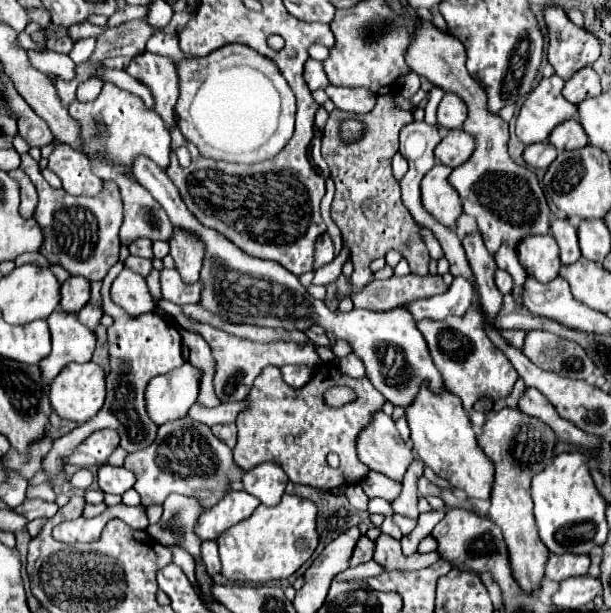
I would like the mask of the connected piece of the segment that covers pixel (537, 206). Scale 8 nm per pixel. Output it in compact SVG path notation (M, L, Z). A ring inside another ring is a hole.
M417 16L411 42L405 50L405 60L413 72L425 76L441 90L457 94L467 104L469 116L463 122L463 130L475 136L475 152L465 164L451 172L449 182L459 192L463 200L463 210L477 220L487 250L495 256L501 244L509 244L509 248L515 248L525 236L547 234L551 230L551 210L539 186L537 174L531 172L531 168L527 166L517 166L509 158L507 122L499 114L491 114L487 110L487 94L483 86L473 80L465 68L467 56L463 44L455 36L441 32L429 20Z

